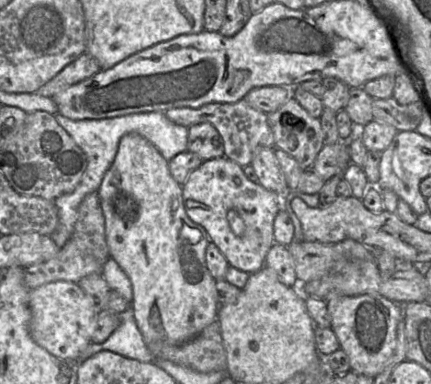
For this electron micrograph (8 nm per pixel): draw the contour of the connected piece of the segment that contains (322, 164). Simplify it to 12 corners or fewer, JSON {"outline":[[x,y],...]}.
{"outline":[[348,142],[325,144],[310,169],[328,180],[350,163]]}

